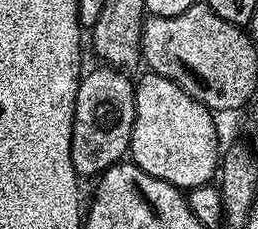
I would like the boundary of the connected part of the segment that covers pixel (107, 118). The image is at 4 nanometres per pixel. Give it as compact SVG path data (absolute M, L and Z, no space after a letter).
M98 65L95 71L87 70L82 78L78 80L78 92L76 93L76 109L74 110L74 124L72 125L72 165L76 169L79 177L86 175L94 175L93 177L101 176L102 172L107 171L113 163L123 162L124 156L130 149L130 134L132 133L132 125L134 124L134 88L135 84L130 83L131 76L123 73L121 70L113 69L108 65Z

